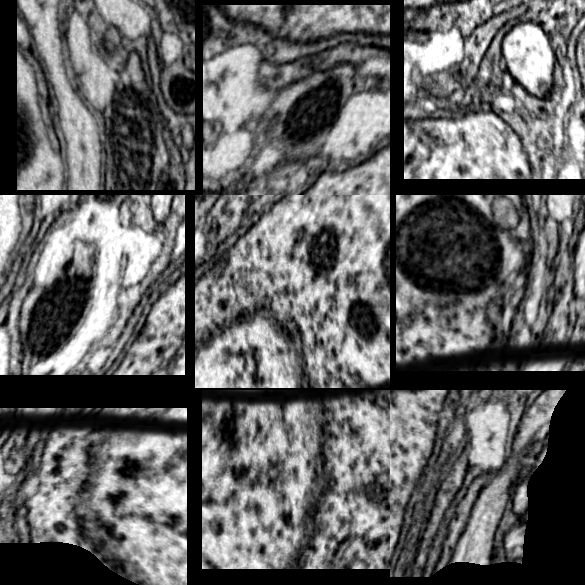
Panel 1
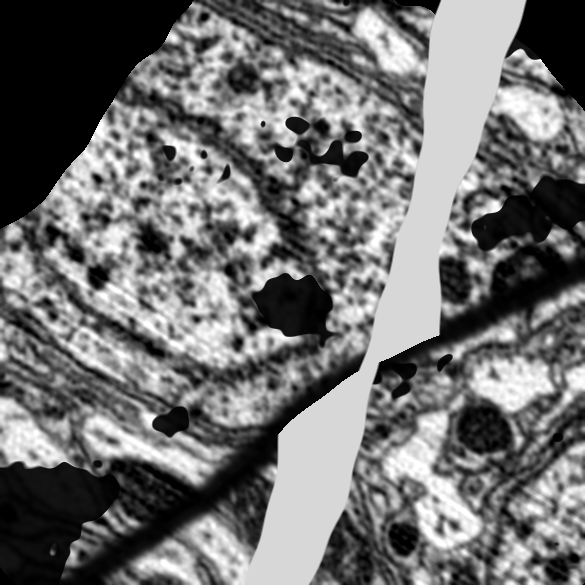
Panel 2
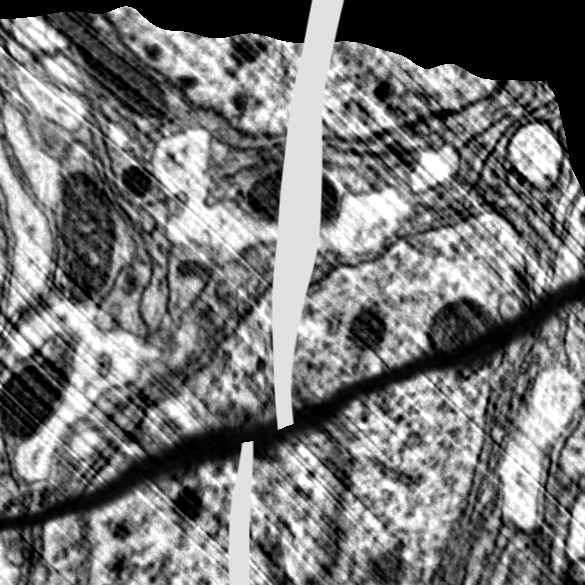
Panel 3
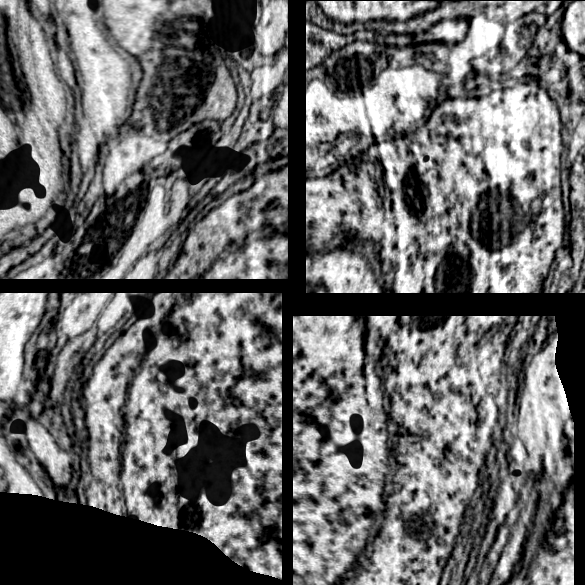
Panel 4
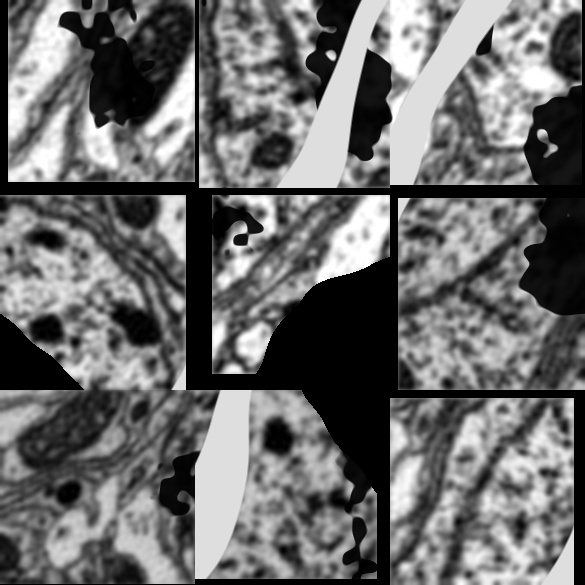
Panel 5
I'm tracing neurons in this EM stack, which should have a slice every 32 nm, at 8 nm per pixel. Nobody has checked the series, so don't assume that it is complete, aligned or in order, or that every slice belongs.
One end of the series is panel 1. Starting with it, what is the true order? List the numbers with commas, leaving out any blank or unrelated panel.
1, 2, 3, 5, 4

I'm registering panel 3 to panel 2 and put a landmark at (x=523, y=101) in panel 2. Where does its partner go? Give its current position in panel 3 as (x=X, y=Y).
(x=552, y=416)

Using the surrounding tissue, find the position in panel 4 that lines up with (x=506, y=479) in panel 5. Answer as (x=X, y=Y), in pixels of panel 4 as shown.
(x=150, y=379)

